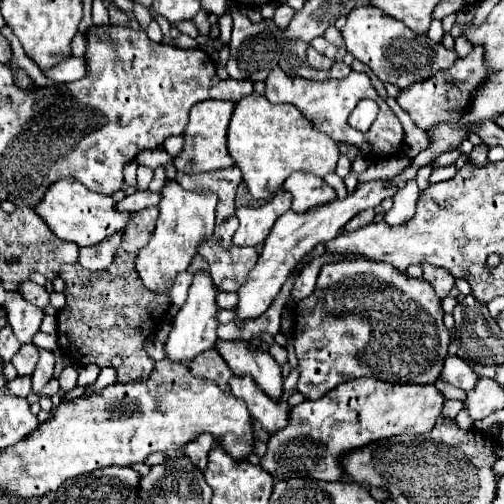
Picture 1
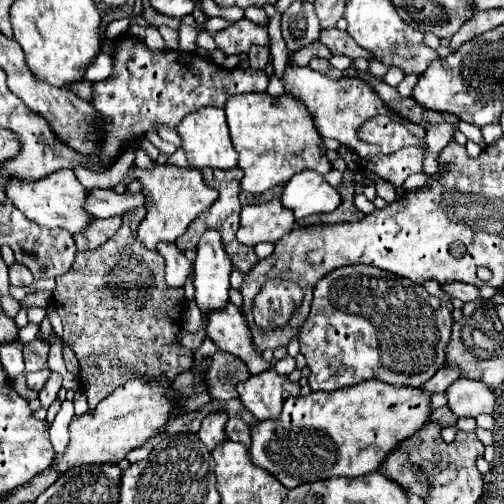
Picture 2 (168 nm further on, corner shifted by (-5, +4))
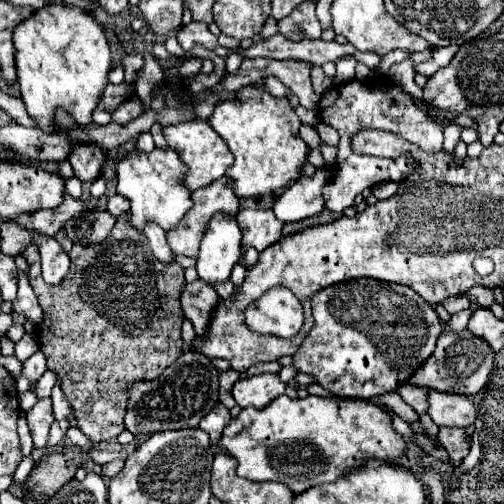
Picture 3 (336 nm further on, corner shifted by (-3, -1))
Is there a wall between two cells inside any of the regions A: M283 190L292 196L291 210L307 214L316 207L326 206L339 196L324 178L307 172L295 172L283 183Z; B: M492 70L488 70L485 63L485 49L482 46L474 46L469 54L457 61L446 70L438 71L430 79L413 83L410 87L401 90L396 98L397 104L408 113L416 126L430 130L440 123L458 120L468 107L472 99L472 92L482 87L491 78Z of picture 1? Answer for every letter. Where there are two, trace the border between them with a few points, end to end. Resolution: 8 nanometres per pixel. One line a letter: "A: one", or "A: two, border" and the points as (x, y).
A: one
B: one

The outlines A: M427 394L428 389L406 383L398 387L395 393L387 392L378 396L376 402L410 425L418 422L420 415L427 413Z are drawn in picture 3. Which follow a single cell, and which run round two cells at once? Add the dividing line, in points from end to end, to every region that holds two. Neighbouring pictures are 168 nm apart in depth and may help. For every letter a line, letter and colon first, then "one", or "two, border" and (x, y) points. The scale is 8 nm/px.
A: two, border (396, 393), (407, 403), (419, 415)

